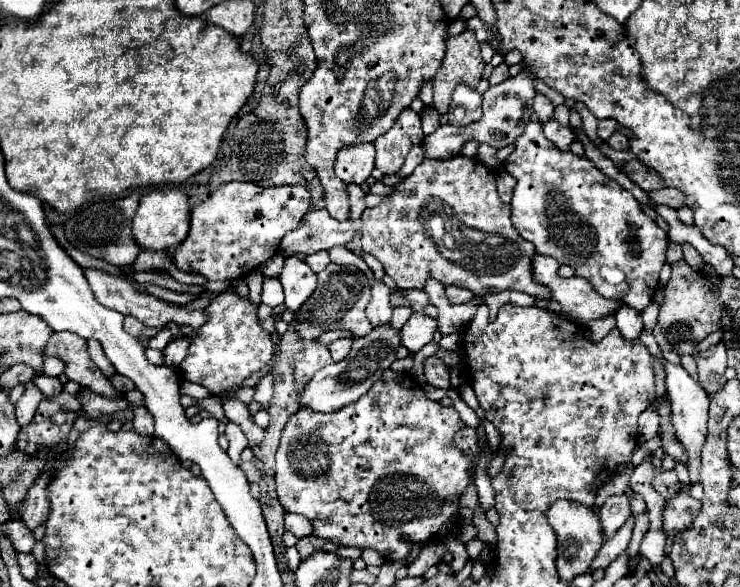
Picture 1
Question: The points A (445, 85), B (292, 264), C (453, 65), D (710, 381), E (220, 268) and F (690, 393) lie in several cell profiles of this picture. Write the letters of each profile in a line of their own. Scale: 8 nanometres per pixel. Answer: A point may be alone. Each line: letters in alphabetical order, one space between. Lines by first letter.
A C
B
D
E
F

